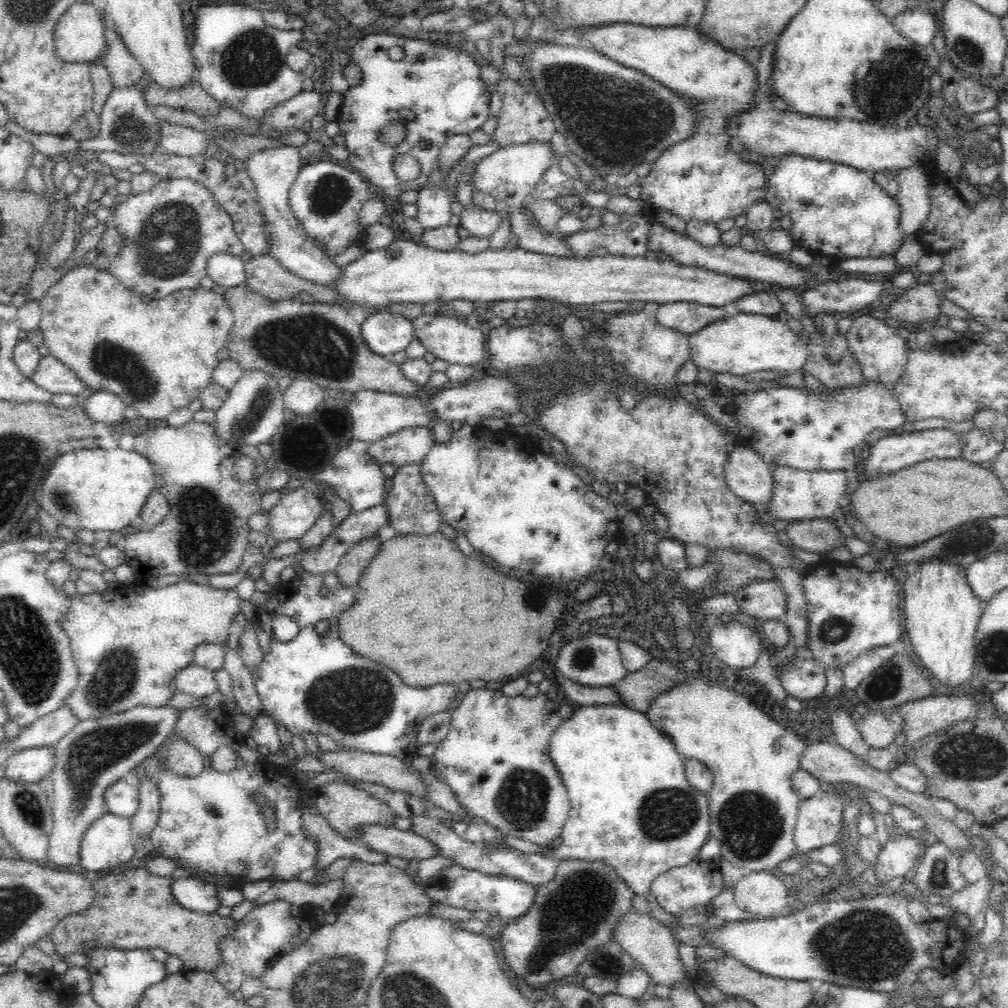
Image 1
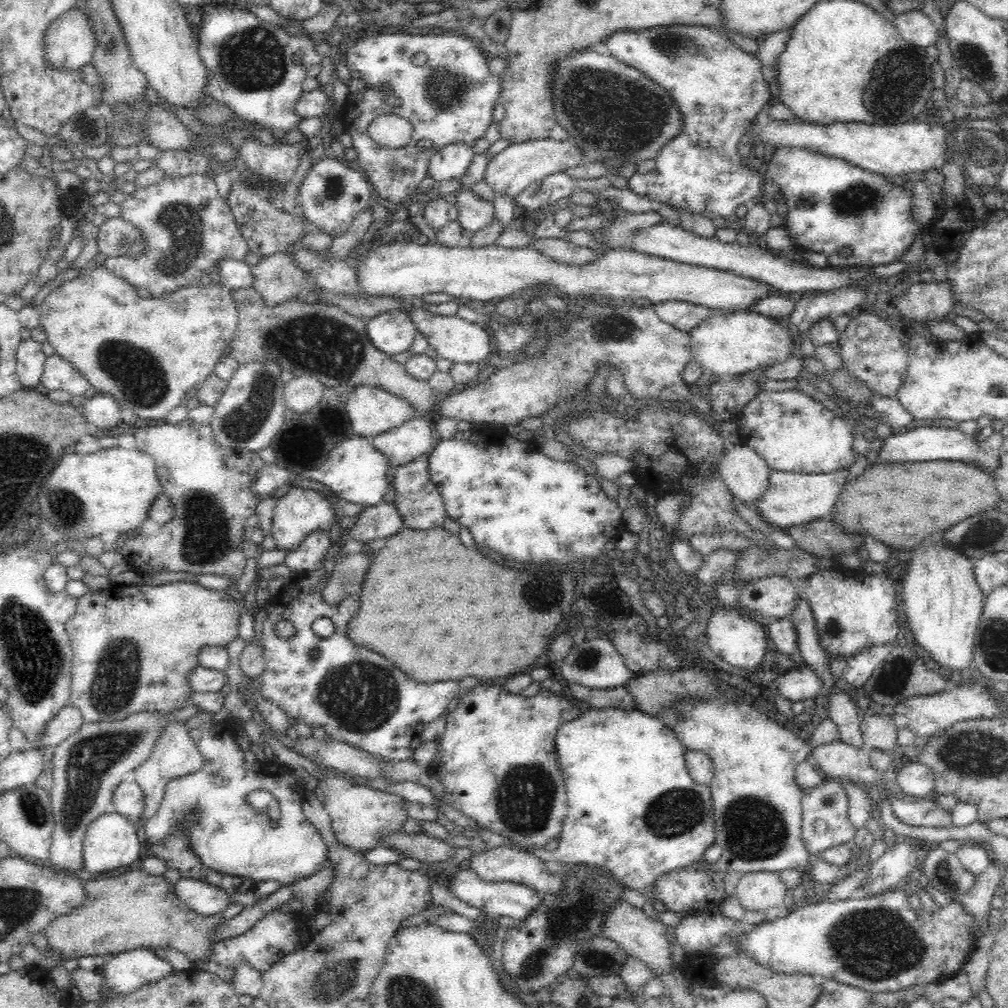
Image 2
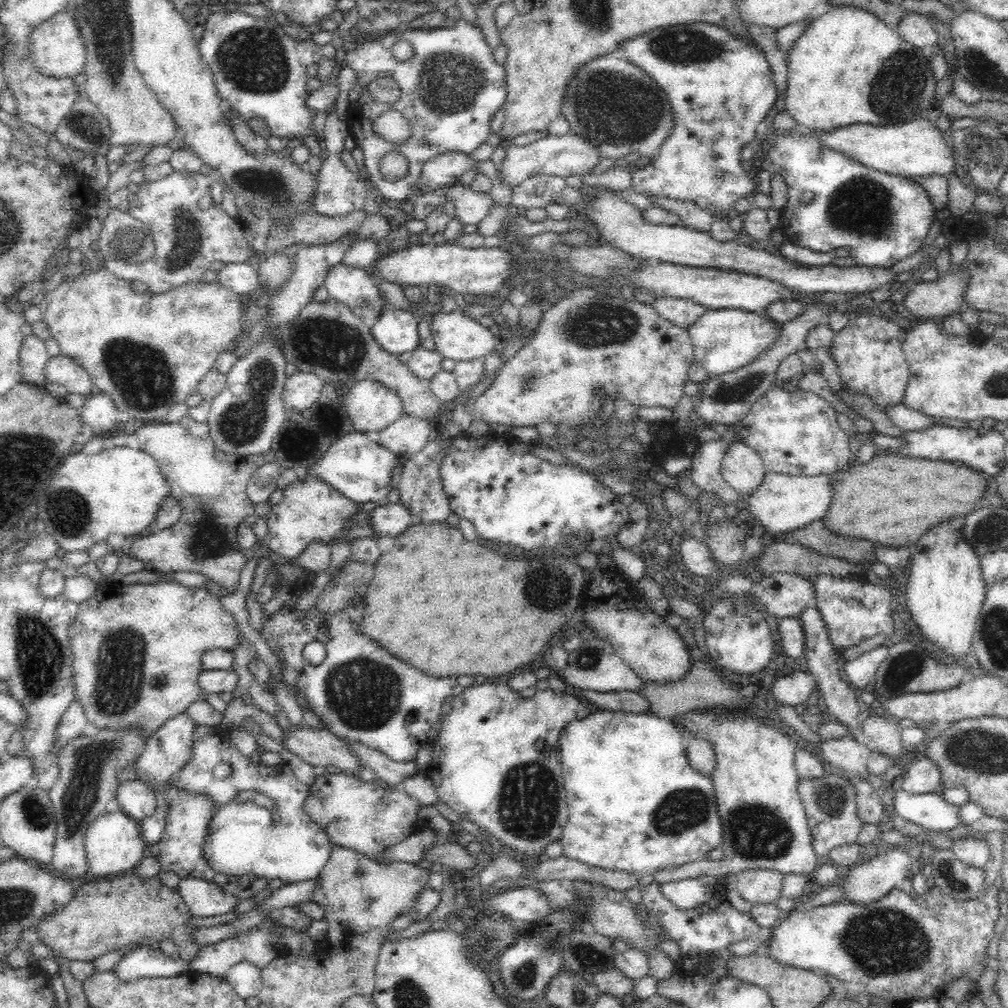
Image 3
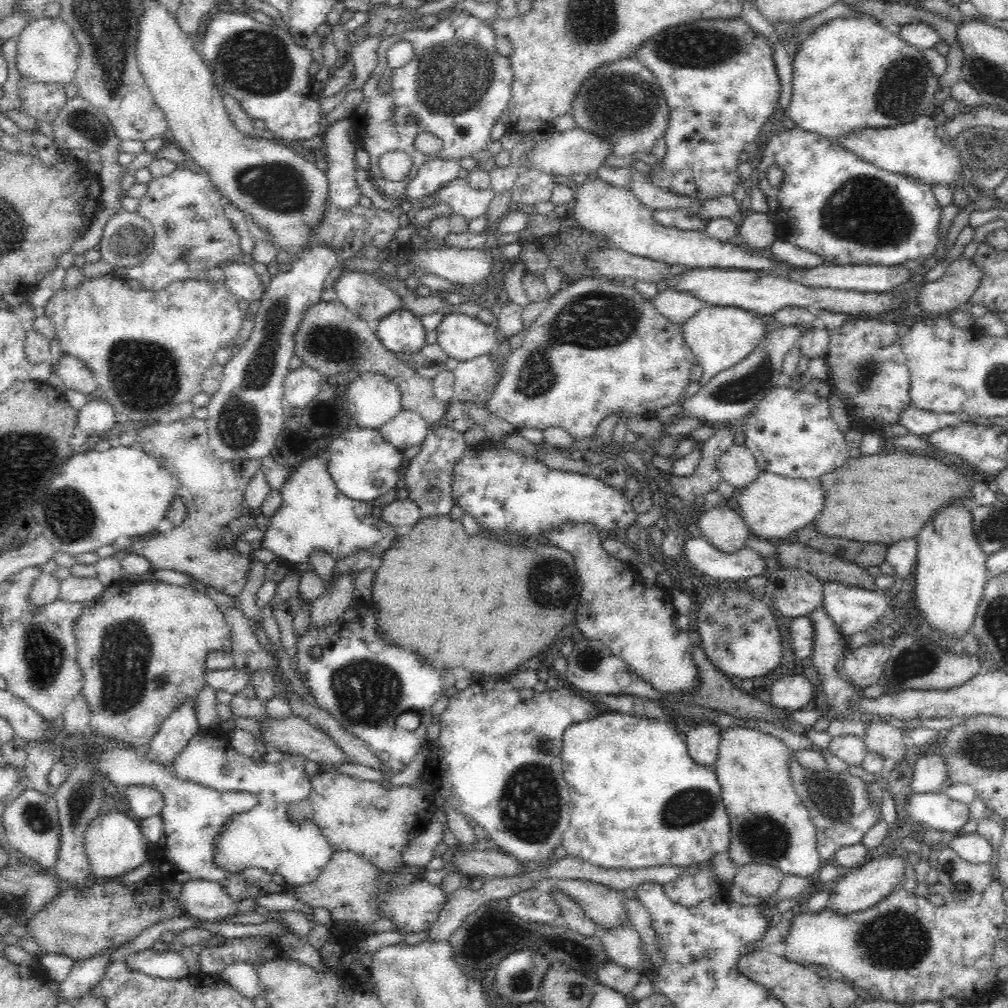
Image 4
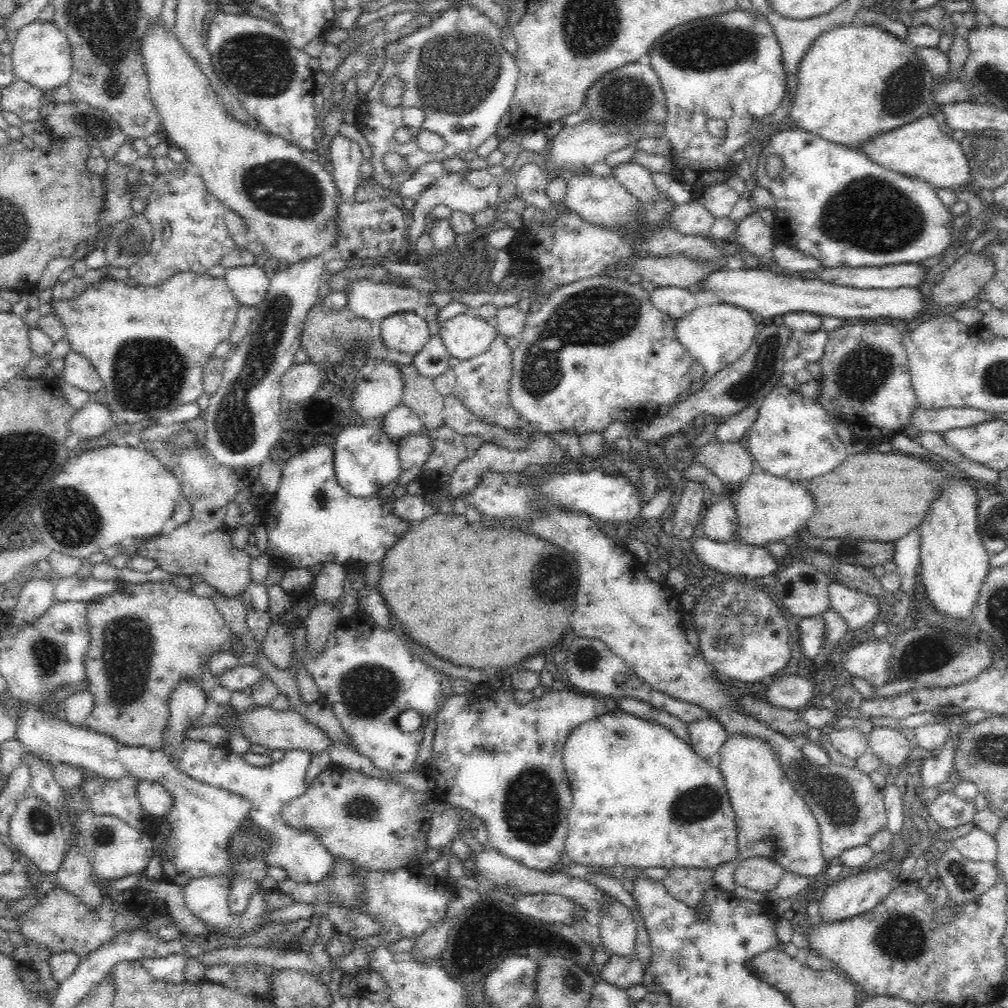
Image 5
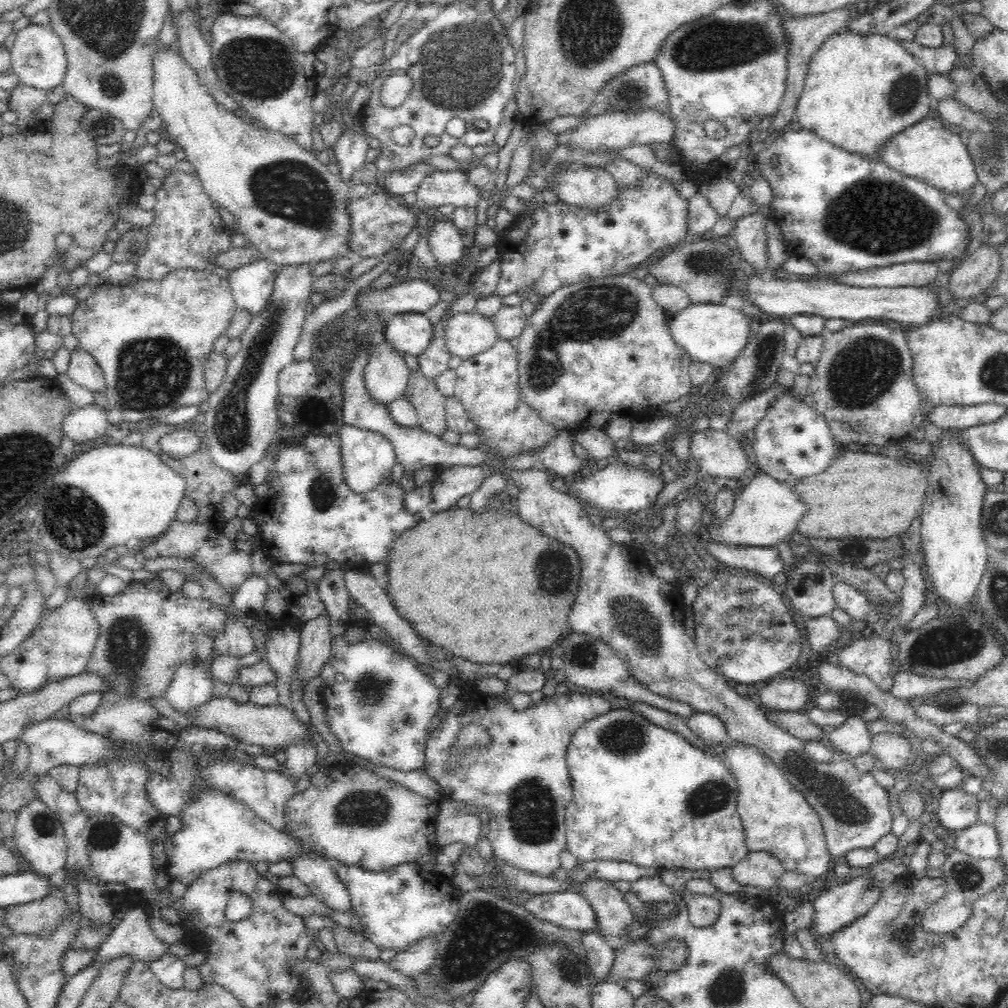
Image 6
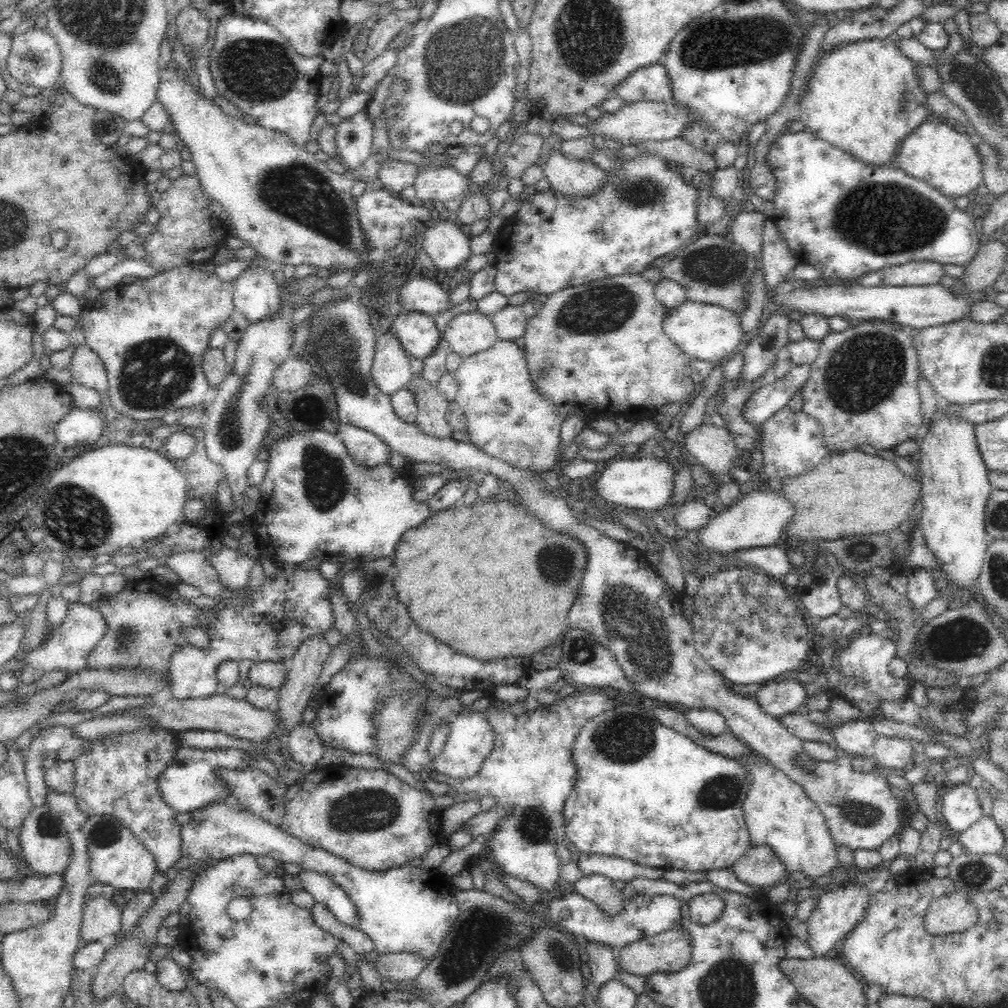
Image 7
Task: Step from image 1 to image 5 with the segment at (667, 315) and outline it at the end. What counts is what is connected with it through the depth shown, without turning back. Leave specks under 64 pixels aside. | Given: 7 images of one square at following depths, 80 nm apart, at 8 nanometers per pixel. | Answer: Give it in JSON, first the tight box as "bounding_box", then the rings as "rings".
{"bounding_box":[650,287,697,321],"rings":[[[656,287],[650,295],[652,304],[675,321],[697,306],[696,295],[685,288]]]}

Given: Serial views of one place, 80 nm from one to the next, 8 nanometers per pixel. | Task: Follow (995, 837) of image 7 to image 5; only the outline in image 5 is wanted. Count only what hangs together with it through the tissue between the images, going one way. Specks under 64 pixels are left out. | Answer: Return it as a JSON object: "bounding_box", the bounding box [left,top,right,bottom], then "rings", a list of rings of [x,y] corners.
{"bounding_box":[951,827,997,862],"rings":[[[974,827],[968,834],[954,838],[951,841],[954,847],[963,857],[974,862],[995,862],[997,857],[997,840],[992,835]]]}

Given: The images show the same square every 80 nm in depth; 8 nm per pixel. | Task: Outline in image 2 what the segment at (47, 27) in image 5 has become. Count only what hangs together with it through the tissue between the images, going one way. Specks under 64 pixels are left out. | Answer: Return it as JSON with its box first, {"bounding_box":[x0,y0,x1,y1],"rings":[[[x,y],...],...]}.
{"bounding_box":[45,6,98,70],"rings":[[[74,6],[56,18],[46,32],[45,59],[50,66],[76,70],[90,63],[98,48],[86,9]]]}

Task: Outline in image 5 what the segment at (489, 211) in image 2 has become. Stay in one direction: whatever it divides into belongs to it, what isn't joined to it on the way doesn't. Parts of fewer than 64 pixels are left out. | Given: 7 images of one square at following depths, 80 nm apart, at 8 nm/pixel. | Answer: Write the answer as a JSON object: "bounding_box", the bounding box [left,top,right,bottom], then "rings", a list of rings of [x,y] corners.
{"bounding_box":[407,172,499,244],"rings":[[[452,172],[435,180],[432,184],[428,190],[422,192],[416,200],[415,207],[412,209],[412,221],[409,229],[407,229],[407,234],[412,244],[416,244],[416,240],[420,238],[427,228],[428,222],[425,218],[426,214],[432,210],[432,207],[438,206],[438,204],[445,204],[452,210],[473,216],[476,212],[485,210],[488,207],[495,209],[496,202],[498,202],[499,185],[496,183],[496,180],[492,181],[492,184],[488,184],[486,188],[479,189],[474,188],[465,176],[460,176],[460,172]]]}

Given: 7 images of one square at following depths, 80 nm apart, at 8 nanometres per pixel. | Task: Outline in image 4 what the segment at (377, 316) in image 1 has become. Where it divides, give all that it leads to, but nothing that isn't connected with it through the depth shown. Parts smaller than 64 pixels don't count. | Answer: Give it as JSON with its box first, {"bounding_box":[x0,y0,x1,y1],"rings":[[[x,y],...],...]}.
{"bounding_box":[376,309,426,356],"rings":[[[406,309],[386,314],[380,320],[376,334],[386,350],[393,353],[403,352],[406,356],[418,352],[426,345],[424,327],[419,317]]]}

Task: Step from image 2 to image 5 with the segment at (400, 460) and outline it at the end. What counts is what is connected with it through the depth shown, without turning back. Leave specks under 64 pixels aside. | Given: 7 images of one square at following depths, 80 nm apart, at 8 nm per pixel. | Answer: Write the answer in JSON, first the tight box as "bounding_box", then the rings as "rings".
{"bounding_box":[381,403,426,444],"rings":[[[402,403],[395,406],[390,414],[385,416],[381,426],[388,437],[396,444],[402,442],[408,436],[424,433],[426,430],[421,418]]]}

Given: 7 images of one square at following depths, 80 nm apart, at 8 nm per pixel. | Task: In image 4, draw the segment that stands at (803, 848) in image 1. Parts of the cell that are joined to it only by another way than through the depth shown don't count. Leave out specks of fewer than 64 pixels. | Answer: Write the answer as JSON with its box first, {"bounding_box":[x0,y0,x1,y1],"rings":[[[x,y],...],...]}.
{"bounding_box":[789,752,881,863],"rings":[[[793,752],[789,765],[793,787],[814,823],[816,848],[823,863],[829,862],[836,850],[860,843],[866,830],[881,819],[880,807],[868,799],[866,783],[859,777],[851,776],[848,770],[842,773],[827,768],[823,771],[809,771],[794,759]]]}

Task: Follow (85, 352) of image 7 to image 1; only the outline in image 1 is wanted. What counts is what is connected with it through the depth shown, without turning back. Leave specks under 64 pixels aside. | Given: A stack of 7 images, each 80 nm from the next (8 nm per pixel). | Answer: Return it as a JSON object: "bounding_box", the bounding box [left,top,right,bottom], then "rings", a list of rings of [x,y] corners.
{"bounding_box":[28,354,85,396],"rings":[[[50,354],[40,357],[34,368],[34,374],[30,374],[28,379],[52,394],[68,393],[76,396],[85,388],[77,374]]]}

